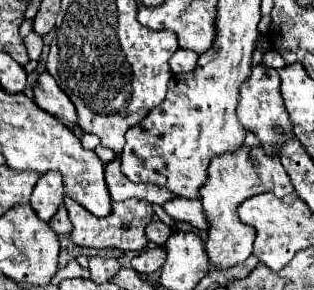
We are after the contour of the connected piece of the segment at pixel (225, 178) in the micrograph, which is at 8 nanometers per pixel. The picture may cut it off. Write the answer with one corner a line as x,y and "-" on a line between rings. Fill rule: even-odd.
239,147
239,151
233,151
231,155
219,155
211,159
209,163
209,177
207,183
201,187
199,195
203,201
203,209
207,213
207,219
211,223
209,239
205,243
205,251
209,257
209,263
213,269
227,269
237,263
243,263
253,253
253,243
256,230
253,226
241,223
237,219
237,207
259,193
273,191
275,195
289,195
293,193
293,185
279,163
277,155
267,155
263,147

